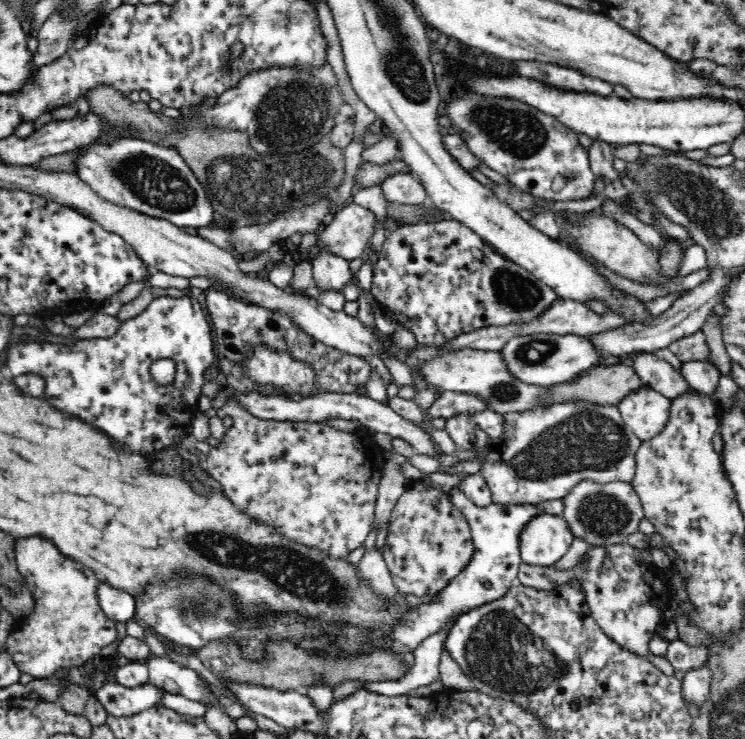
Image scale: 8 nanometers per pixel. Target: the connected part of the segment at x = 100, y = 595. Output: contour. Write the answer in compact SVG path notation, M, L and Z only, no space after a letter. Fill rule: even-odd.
M98 580L96 599L102 612L114 622L127 622L134 616L134 595L126 589L118 589L107 580Z

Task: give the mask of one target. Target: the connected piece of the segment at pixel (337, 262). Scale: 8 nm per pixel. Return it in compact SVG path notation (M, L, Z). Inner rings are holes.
M323 224L316 231L316 240L313 243L309 262L313 272L313 280L319 288L342 289L350 280L349 260L333 251L333 248L319 238L323 233Z

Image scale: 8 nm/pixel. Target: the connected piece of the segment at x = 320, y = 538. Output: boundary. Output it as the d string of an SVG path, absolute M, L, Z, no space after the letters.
M232 395L227 398L226 404L217 410L217 416L232 418L232 425L228 426L228 432L223 438L223 445L214 447L210 456L207 457L206 470L218 480L225 489L226 498L248 519L262 523L274 530L274 534L288 539L298 546L306 546L307 550L318 551L318 554L325 558L338 560L346 558L356 548L362 548L366 536L370 534L373 520L375 519L375 506L379 495L379 482L383 475L383 464L385 463L386 452L371 438L368 432L356 430L344 432L324 423L292 422L278 420L264 420L262 417L254 416L249 411L249 405L245 404L242 395Z

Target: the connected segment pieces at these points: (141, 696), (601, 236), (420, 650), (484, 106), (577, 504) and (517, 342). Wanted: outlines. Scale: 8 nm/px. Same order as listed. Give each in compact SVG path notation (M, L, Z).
M116 682L98 688L94 696L110 716L129 717L158 705L161 693L150 682L136 688L128 688Z
M600 208L582 213L562 210L556 213L553 220L560 227L558 240L580 250L582 254L600 262L604 268L620 274L626 280L632 280L644 286L654 286L654 288L666 286L668 294L678 299L692 293L696 286L706 280L706 269L688 276L680 275L678 272L667 272L659 259L658 251L644 244L633 230L604 214Z
M448 629L426 639L412 653L413 665L402 680L367 682L364 688L370 692L391 697L409 695L420 686L430 686L432 682L436 682L439 677L438 666L440 666L440 658L442 658L442 640L447 632Z
M469 95L465 99L456 99L453 103L450 103L447 108L447 116L453 121L453 127L457 129L457 133L467 140L470 150L475 152L484 161L486 166L505 175L511 182L515 183L522 192L529 192L533 197L538 199L554 199L554 202L588 198L592 193L596 176L588 164L586 149L578 142L577 133L566 128L566 126L559 123L554 117L546 116L539 110L536 110L536 108L531 108L528 104L522 104L522 102L517 102L516 100L476 100L476 98Z
M584 476L559 502L562 503L559 514L568 523L574 538L580 538L592 547L608 548L626 544L628 536L640 530L645 517L642 501L632 481L620 480L617 484L604 484Z
M530 334L516 338L500 352L503 367L512 379L531 387L548 388L572 381L591 367L599 365L600 355L596 355L584 337L556 334Z

